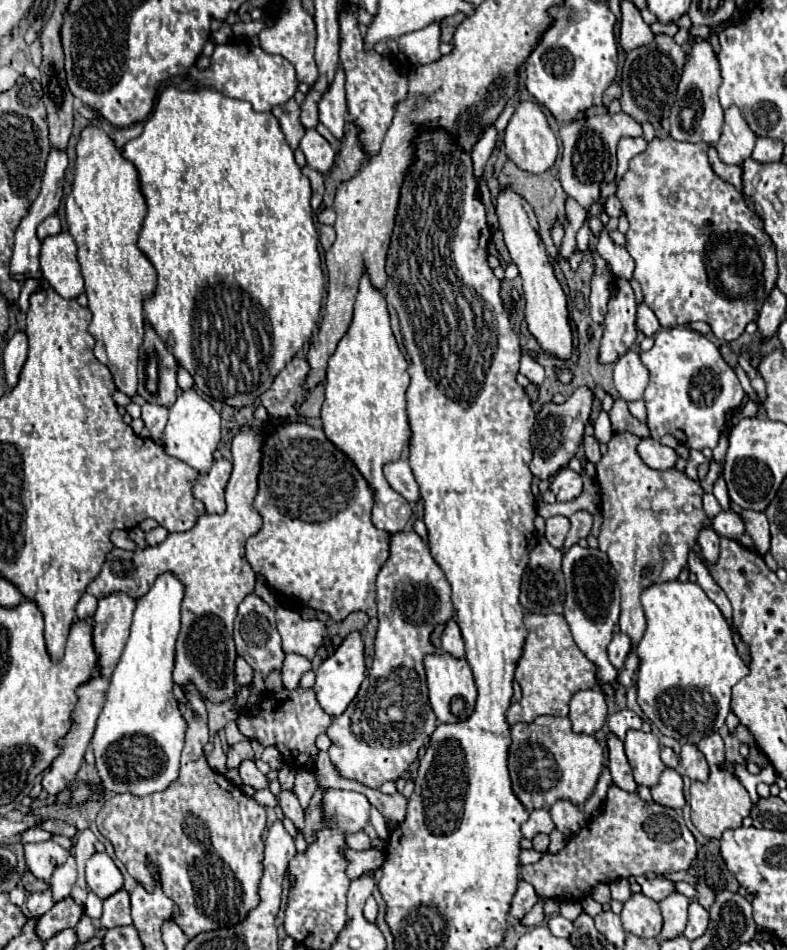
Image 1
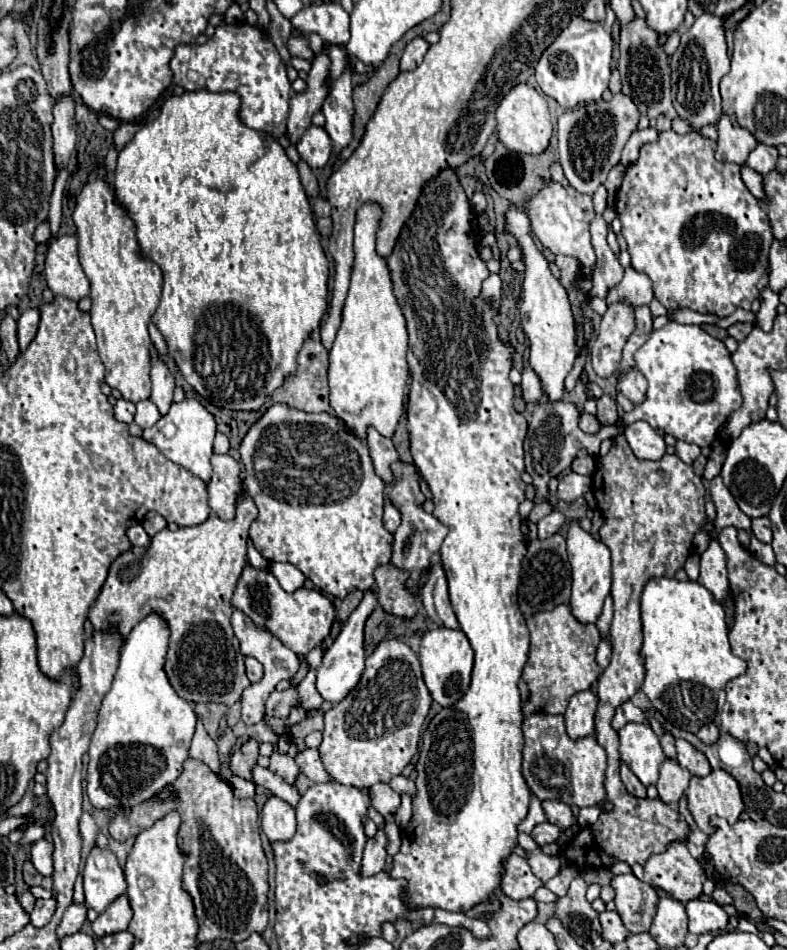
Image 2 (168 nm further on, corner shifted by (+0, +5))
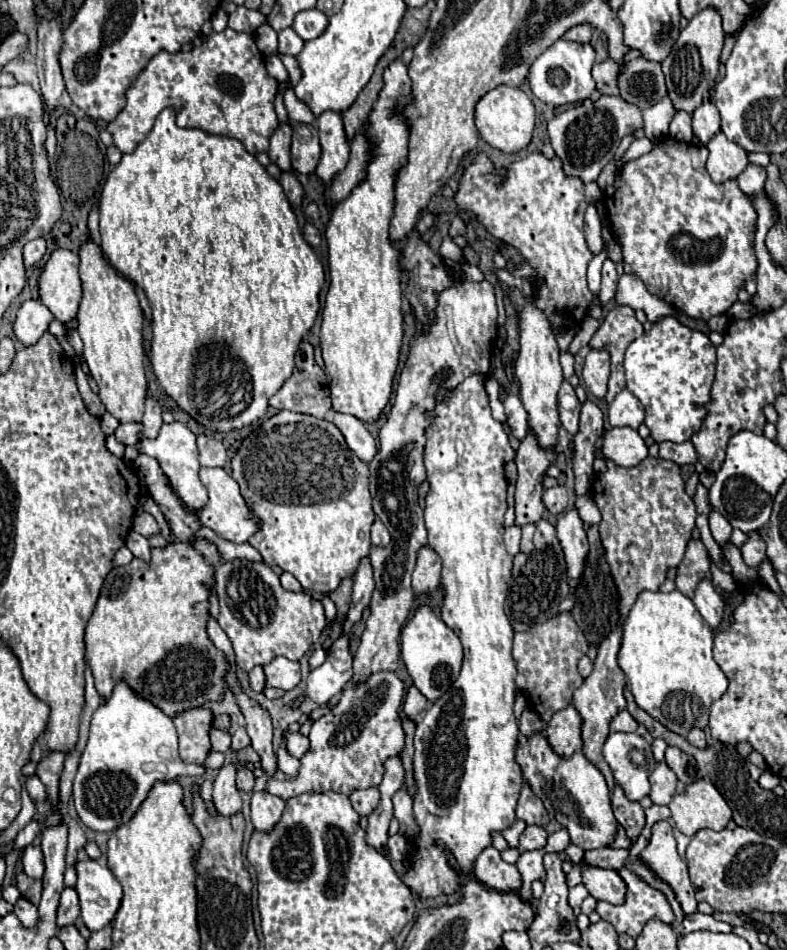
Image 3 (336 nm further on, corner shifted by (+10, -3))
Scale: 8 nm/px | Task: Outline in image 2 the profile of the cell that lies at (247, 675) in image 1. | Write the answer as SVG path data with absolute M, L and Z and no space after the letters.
M245 658L245 666L247 666L247 678L251 682L259 682L263 678L263 666L259 660L255 658Z

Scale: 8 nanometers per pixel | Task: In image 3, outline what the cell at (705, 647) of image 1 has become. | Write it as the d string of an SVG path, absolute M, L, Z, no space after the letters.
M679 590L665 592L641 592L629 610L623 624L623 642L619 650L619 666L629 680L631 694L639 708L661 722L675 734L687 736L691 728L705 728L709 722L709 708L727 690L727 676L713 660L713 630L701 618L693 602Z

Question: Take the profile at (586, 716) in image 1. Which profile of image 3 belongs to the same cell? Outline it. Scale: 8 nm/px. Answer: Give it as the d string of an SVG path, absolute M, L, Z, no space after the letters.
M569 704L567 708L559 710L551 722L545 728L545 736L551 744L551 748L563 756L569 758L573 752L581 750L583 740L581 740L581 726L583 726L583 718L577 712L577 708L573 704Z

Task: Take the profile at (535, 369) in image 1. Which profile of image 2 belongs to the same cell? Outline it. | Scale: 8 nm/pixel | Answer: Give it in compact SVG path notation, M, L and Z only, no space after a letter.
M525 368L525 370L523 370L521 390L523 390L523 400L525 400L525 402L533 402L533 404L537 404L537 402L541 400L541 396L543 396L541 382L539 382L537 374L535 374L531 368Z

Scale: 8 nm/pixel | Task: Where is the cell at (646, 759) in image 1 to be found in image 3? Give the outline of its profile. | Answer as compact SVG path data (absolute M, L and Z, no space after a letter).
M611 732L603 746L603 756L629 800L641 800L649 794L649 774L655 758L651 746L639 734Z

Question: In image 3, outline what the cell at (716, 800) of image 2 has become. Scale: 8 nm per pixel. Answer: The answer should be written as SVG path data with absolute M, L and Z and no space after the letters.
M709 778L697 780L693 784L687 784L679 794L669 804L671 808L671 818L675 820L675 826L685 834L685 836L695 836L695 832L709 828L709 830L723 830L727 822L731 820L731 810L725 798L719 794L719 790L709 782Z

